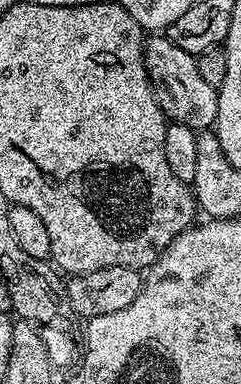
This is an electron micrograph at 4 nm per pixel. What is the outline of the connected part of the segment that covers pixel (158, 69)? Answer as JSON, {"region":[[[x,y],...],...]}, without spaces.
{"region":[[[154,36],[146,42],[146,71],[156,100],[170,122],[179,122],[196,132],[206,132],[218,121],[218,91],[200,77],[195,55],[176,48],[165,36]]]}

